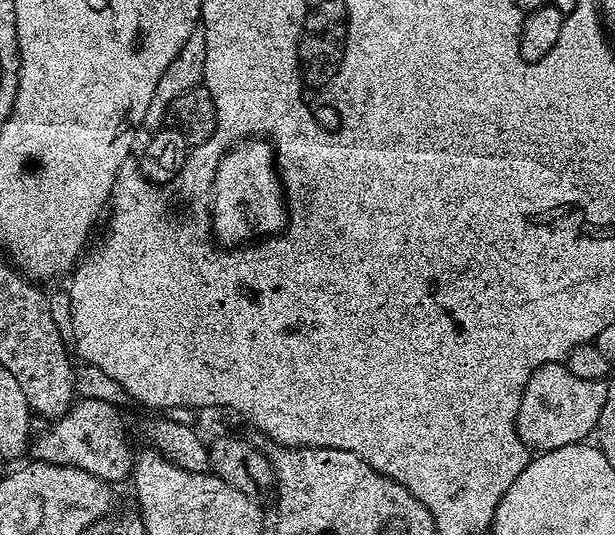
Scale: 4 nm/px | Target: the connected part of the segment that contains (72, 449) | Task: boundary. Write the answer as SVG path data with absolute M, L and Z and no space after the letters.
M86 397L75 400L63 417L51 420L42 434L32 441L33 460L47 461L53 465L71 465L88 471L107 483L122 481L131 476L136 453L130 450L126 438L126 425L118 409L102 397Z

